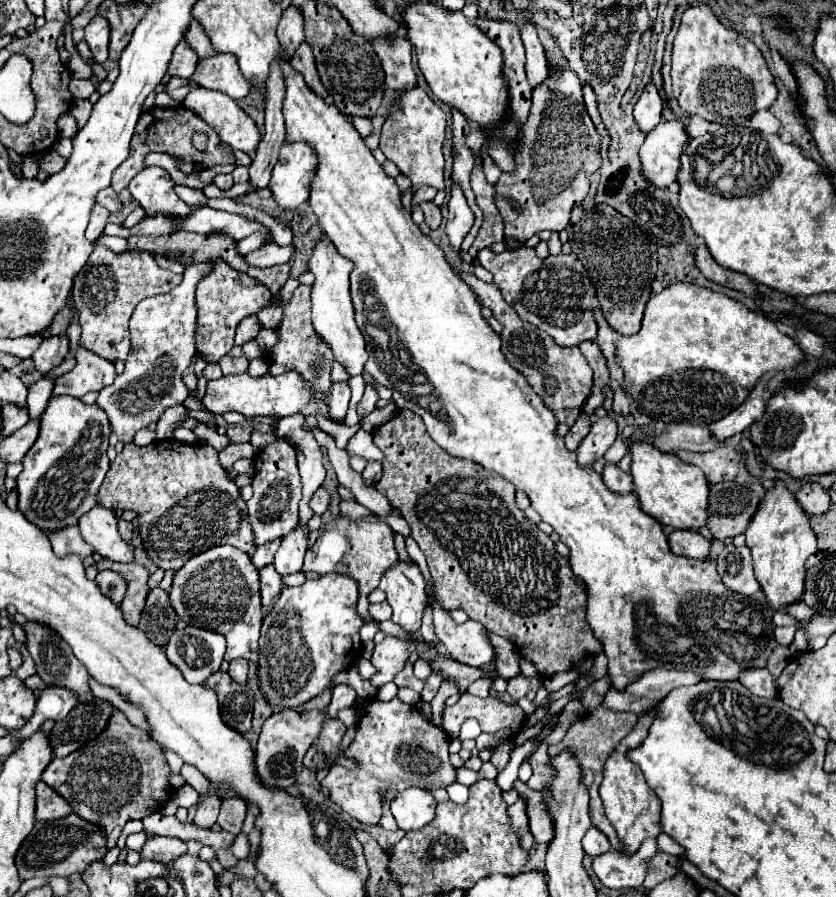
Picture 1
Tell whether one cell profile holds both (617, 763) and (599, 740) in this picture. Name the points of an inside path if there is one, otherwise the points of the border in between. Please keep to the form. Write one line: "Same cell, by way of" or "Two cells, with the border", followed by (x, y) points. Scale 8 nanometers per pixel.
Two cells, with the border (607, 817), (599, 795), (599, 787), (604, 779), (605, 763), (617, 750), (624, 736), (627, 736), (633, 730), (633, 727), (639, 720), (639, 714)

